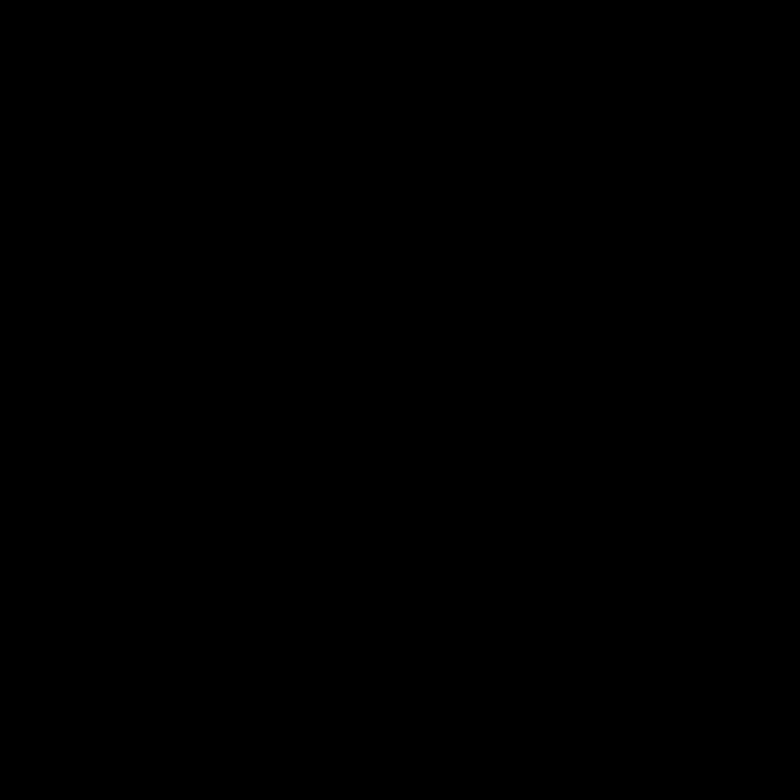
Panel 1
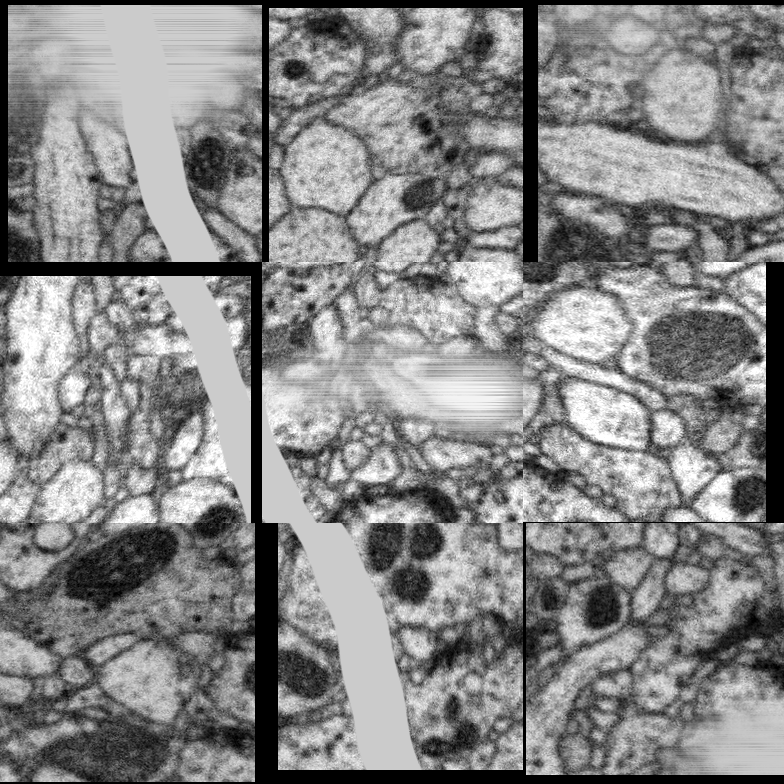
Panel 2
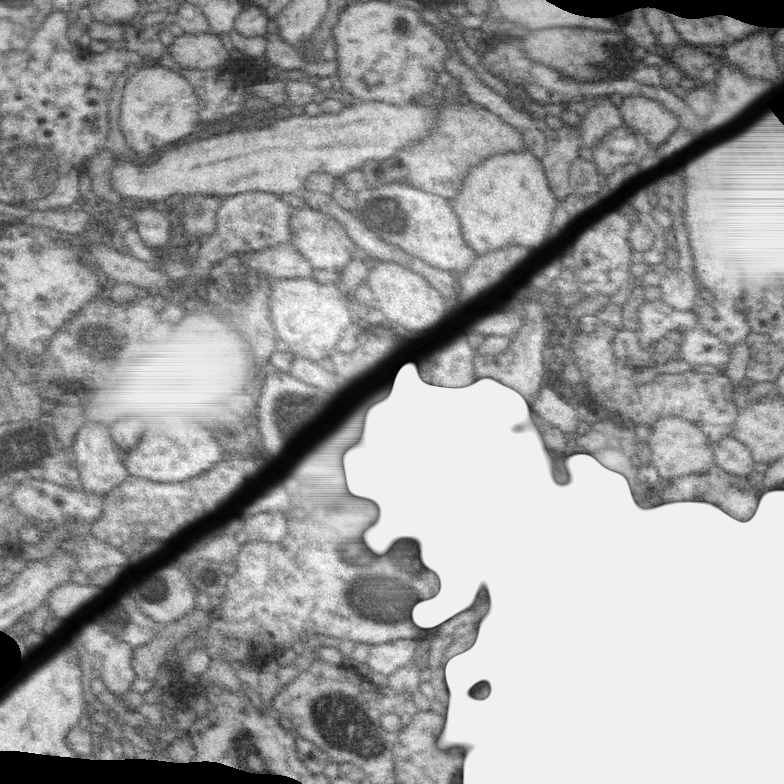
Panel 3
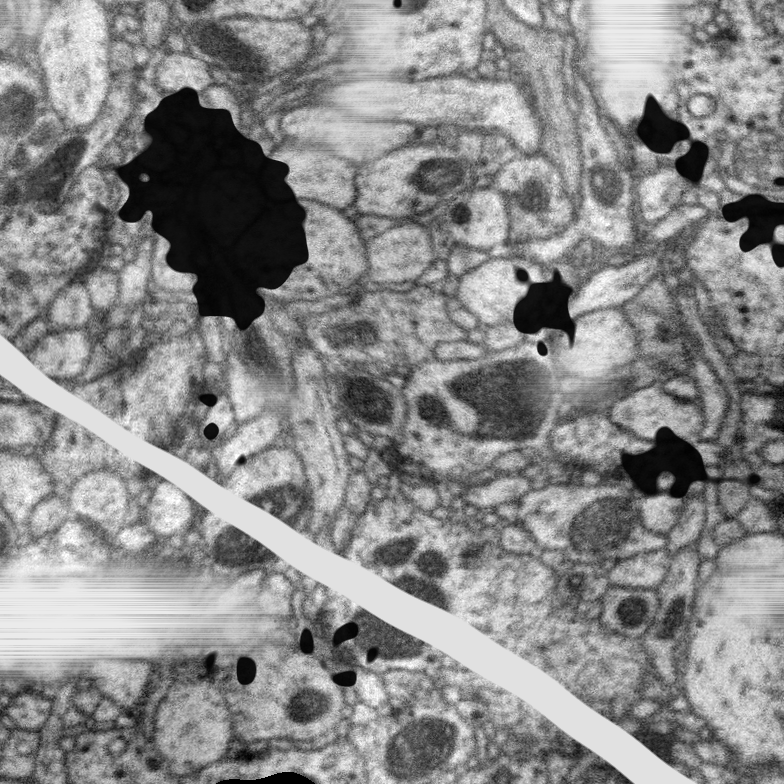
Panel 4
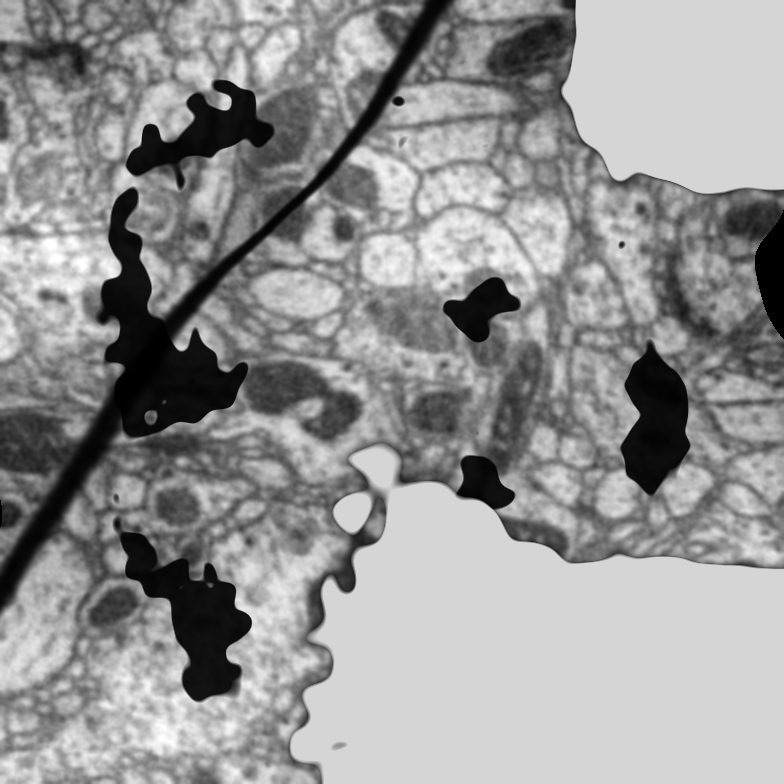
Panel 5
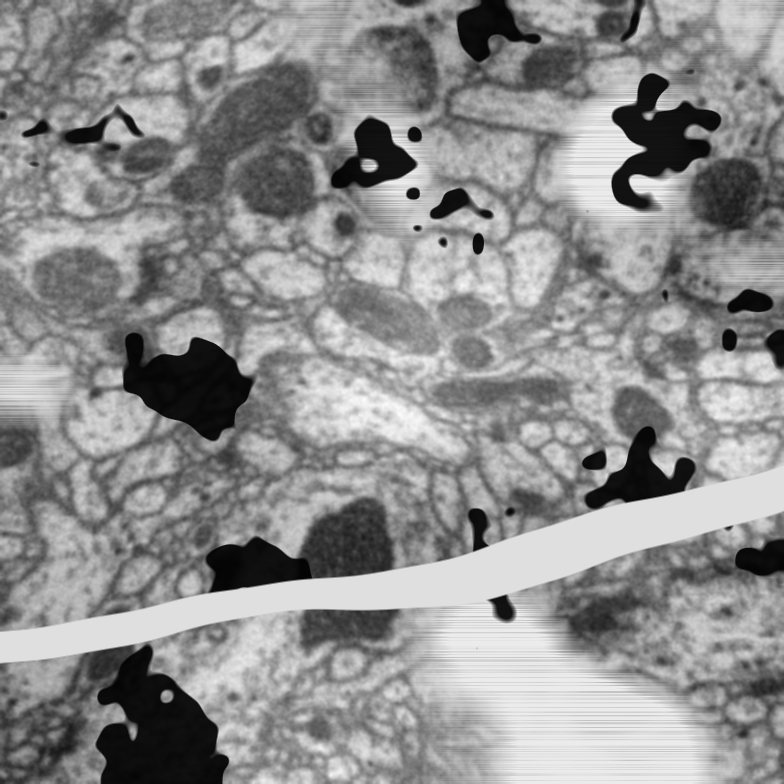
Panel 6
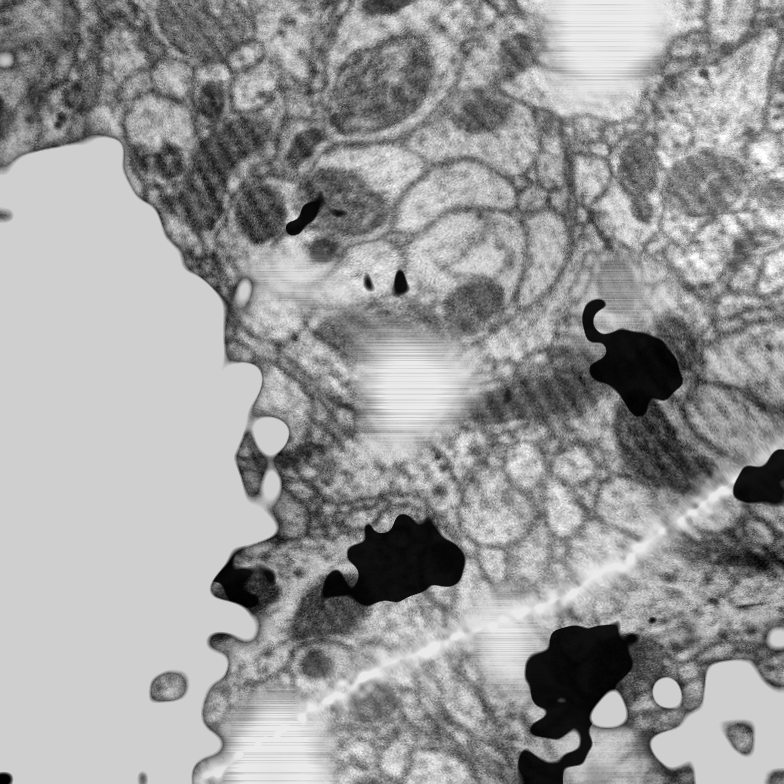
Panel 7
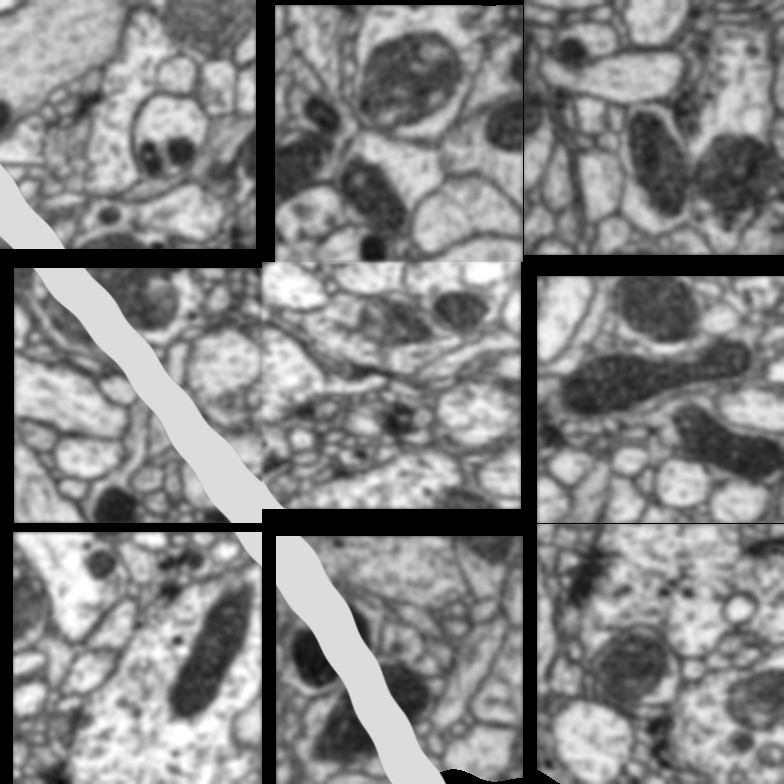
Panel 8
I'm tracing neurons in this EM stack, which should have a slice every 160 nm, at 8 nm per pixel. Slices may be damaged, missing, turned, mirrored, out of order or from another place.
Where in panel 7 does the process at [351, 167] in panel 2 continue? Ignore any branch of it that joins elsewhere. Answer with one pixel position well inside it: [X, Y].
[465, 184]

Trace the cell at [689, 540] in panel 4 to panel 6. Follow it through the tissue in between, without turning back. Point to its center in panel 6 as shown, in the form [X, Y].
[153, 460]

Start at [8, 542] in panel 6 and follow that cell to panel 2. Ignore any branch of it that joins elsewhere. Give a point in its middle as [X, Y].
[682, 580]

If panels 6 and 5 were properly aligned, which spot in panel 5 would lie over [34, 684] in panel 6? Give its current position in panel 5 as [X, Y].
[19, 638]

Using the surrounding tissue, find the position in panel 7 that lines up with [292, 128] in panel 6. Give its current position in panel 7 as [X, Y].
[273, 163]

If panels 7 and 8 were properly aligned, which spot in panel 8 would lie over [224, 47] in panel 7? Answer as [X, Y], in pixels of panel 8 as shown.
[232, 34]

